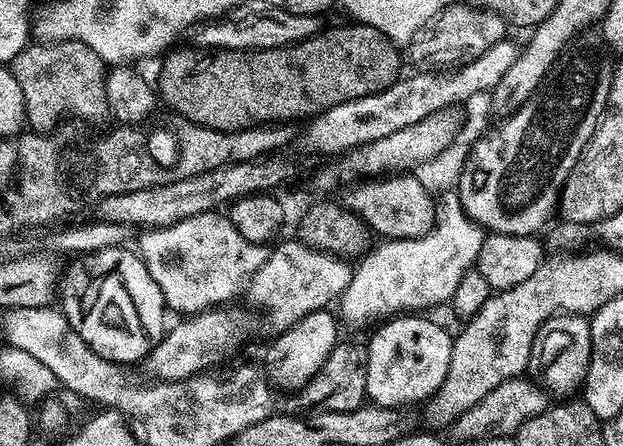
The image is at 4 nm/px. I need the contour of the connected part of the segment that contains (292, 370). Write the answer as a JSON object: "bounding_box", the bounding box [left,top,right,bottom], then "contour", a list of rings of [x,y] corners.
{"bounding_box":[262,308,342,392],"contour":[[[325,308],[310,312],[305,318],[289,326],[287,330],[279,331],[275,335],[277,338],[269,344],[268,351],[264,354],[264,362],[262,361],[263,369],[269,379],[277,387],[285,386],[285,391],[288,392],[306,385],[314,376],[314,372],[322,368],[326,356],[330,356],[336,343],[341,341],[342,334],[336,327],[336,322],[338,323],[337,315],[331,309]]]}

